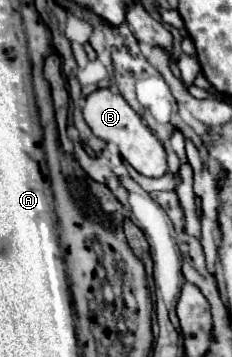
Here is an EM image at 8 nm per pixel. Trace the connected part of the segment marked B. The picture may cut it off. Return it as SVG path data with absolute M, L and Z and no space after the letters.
M108 87L108 89L96 89L94 93L90 93L84 101L84 107L82 107L82 113L84 113L84 119L86 123L90 125L92 133L108 143L120 143L118 149L120 149L120 155L142 175L146 177L162 177L168 167L166 167L166 153L164 153L164 147L162 143L158 141L158 137L142 123L140 115L124 101L124 97Z

